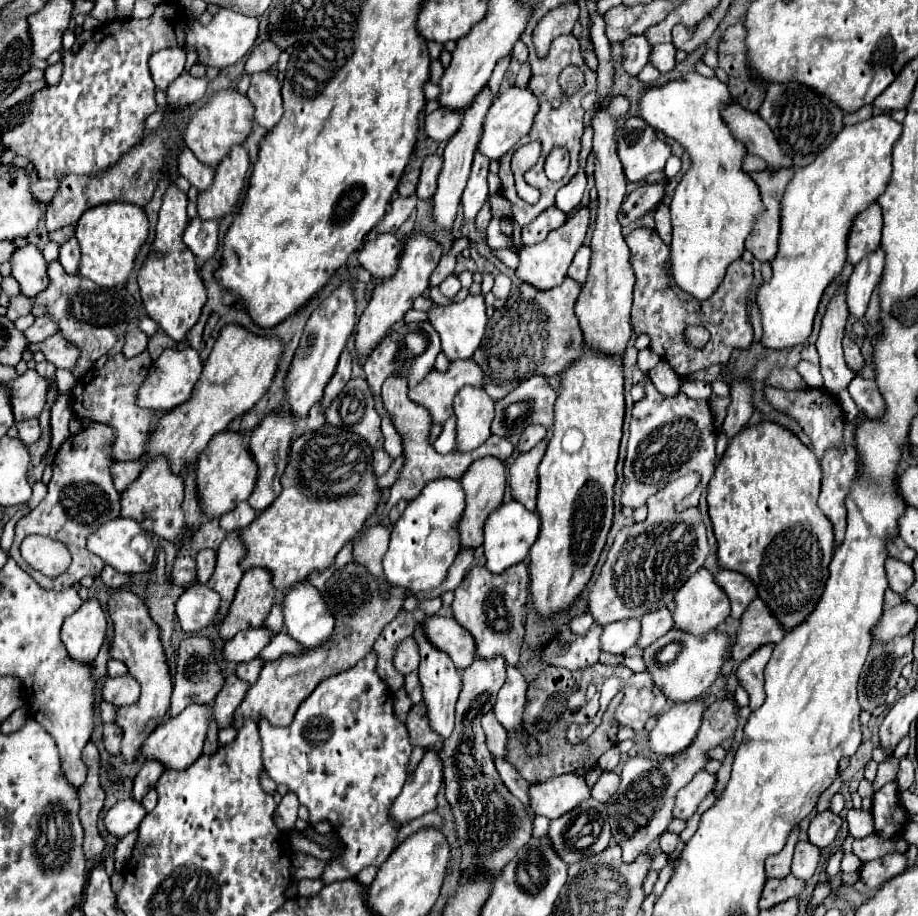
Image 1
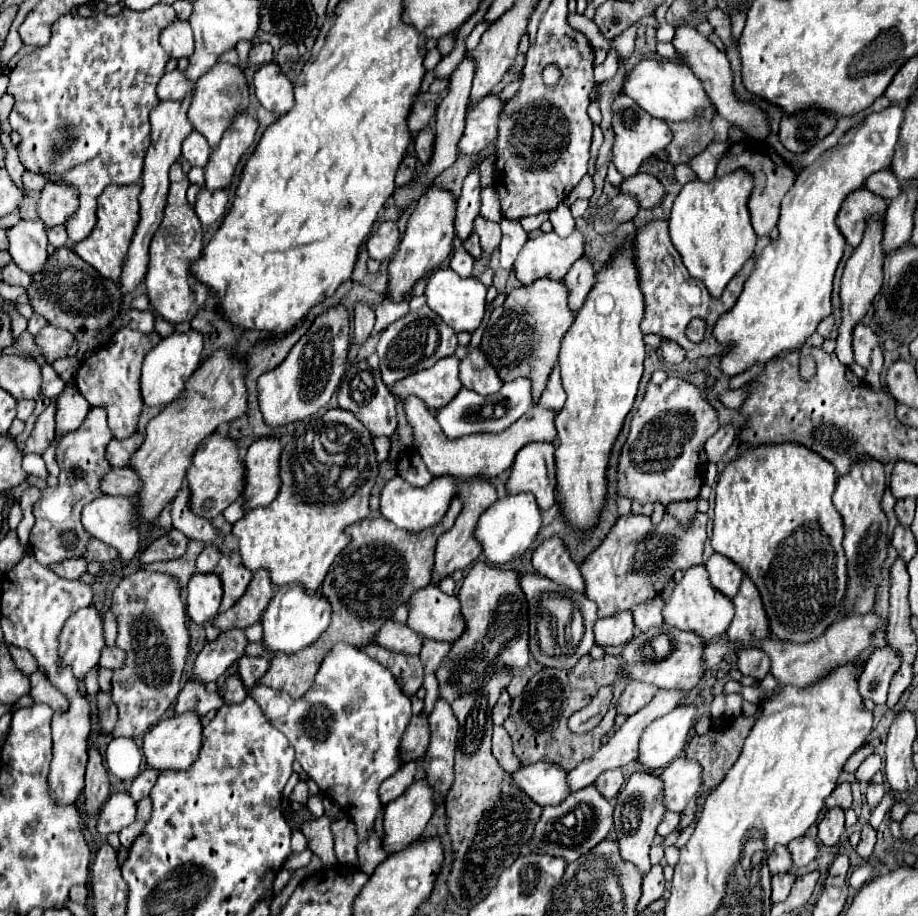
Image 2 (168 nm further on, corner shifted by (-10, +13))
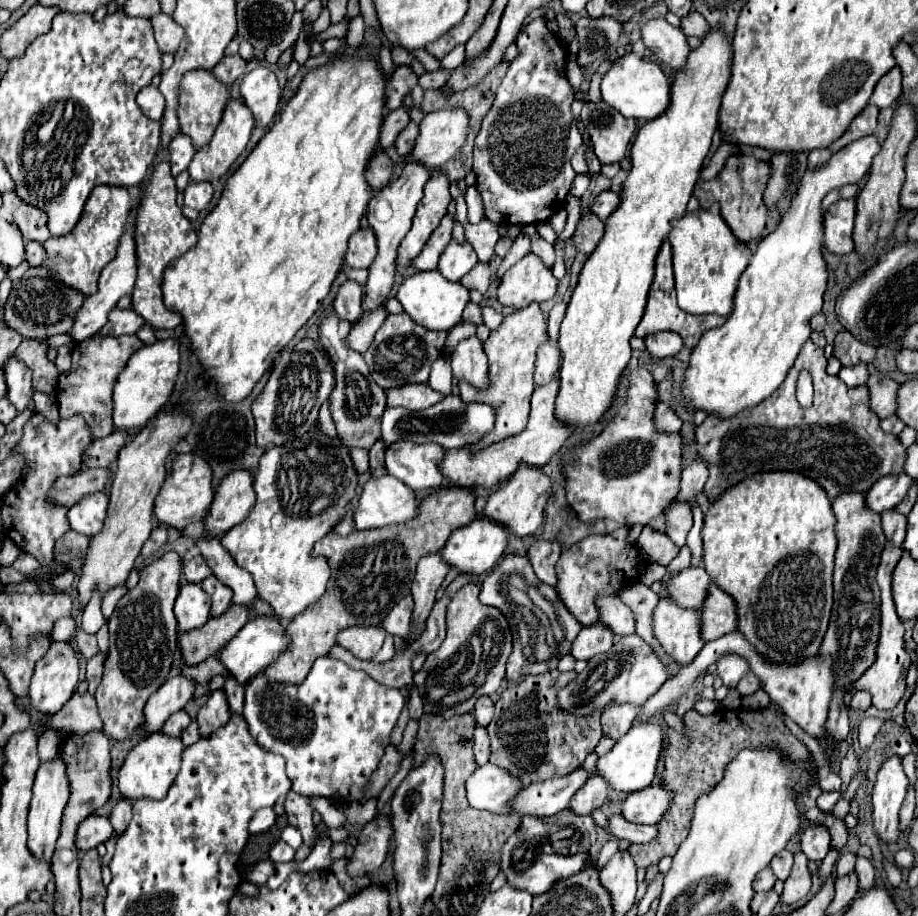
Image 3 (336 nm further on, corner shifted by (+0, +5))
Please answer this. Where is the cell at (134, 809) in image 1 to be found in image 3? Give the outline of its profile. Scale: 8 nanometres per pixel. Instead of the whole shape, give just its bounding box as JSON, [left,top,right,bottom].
[75,815,113,851]

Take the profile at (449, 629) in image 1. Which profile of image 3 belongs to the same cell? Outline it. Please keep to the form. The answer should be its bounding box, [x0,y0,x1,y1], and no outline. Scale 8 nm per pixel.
[381,595,413,637]

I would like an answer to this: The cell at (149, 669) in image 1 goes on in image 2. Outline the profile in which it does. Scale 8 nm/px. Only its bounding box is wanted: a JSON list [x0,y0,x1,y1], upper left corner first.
[111,571,189,737]

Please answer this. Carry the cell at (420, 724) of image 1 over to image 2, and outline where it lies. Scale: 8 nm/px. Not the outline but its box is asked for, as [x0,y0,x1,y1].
[401,713,431,763]

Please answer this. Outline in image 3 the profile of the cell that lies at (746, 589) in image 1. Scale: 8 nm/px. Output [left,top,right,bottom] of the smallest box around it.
[665,567,711,609]

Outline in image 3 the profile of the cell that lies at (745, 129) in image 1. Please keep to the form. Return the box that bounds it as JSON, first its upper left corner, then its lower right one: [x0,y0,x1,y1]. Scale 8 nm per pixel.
[641,17,691,71]

